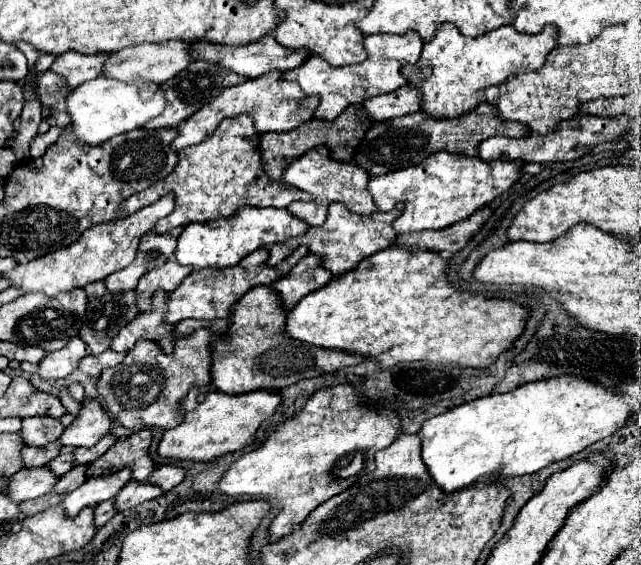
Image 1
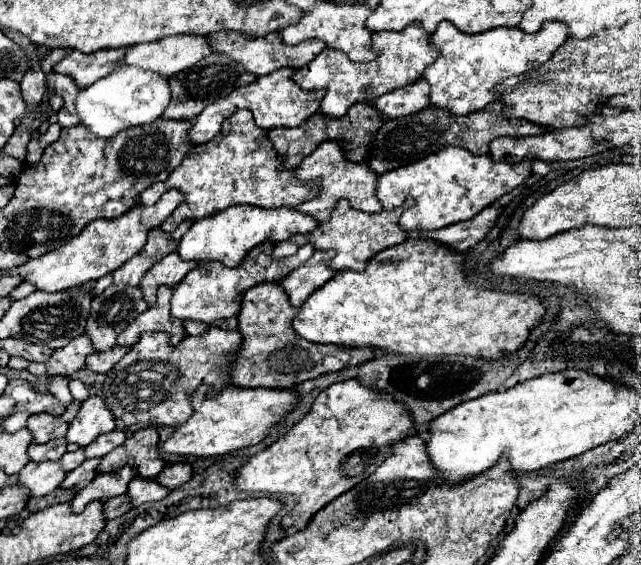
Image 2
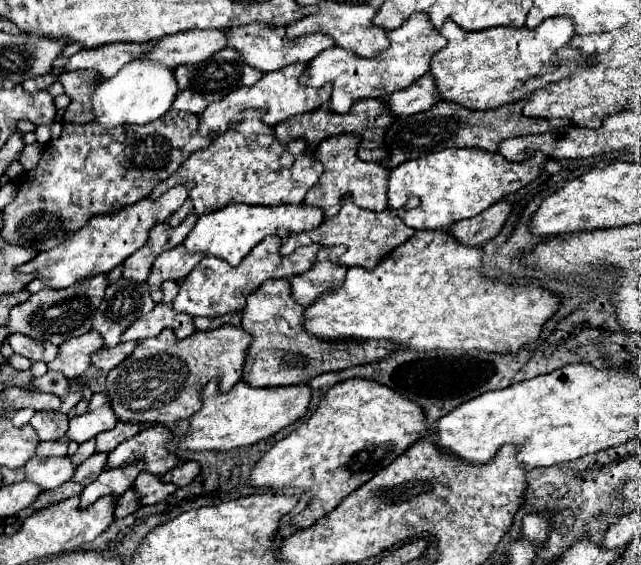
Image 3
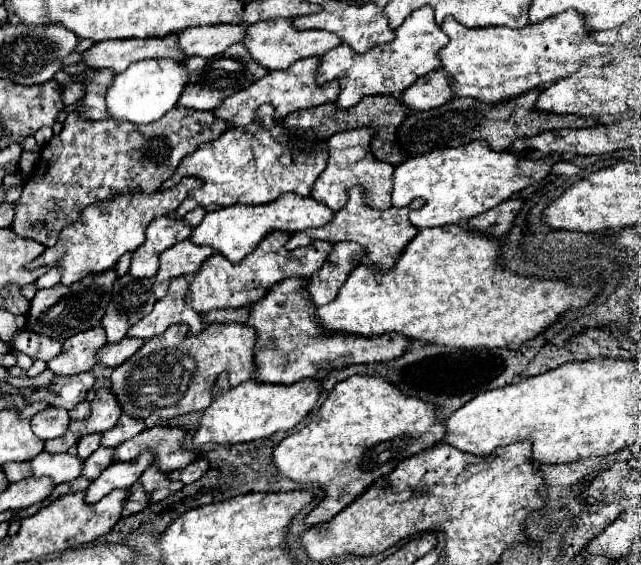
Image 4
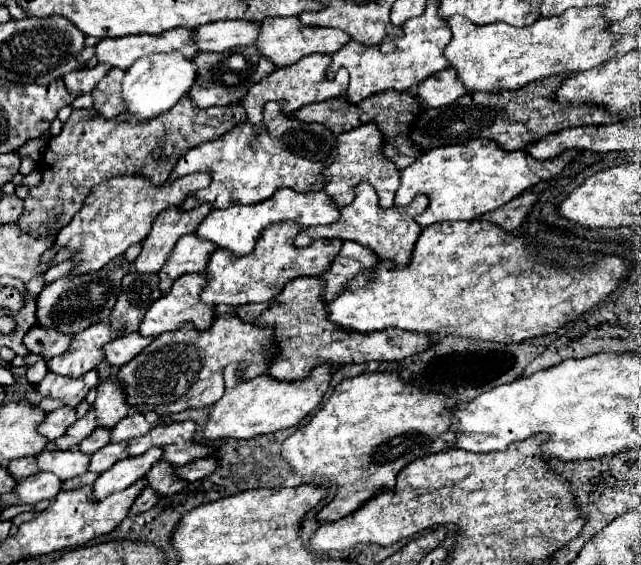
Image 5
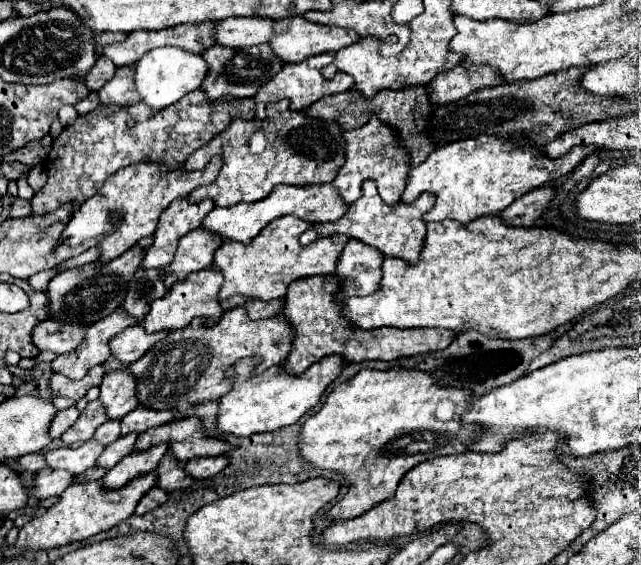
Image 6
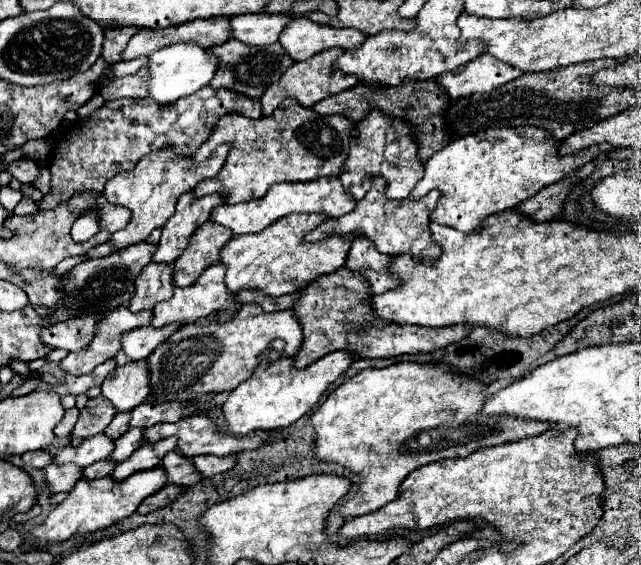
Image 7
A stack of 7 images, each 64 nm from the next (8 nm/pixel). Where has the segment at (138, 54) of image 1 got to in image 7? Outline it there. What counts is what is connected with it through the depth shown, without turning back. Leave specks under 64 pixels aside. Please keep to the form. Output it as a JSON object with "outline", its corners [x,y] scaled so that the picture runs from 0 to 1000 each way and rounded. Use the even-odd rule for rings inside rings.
{"outline":[[[378,25],[359,35],[362,67],[393,78],[393,81],[418,81],[427,78],[449,46],[456,28],[449,25]]]}

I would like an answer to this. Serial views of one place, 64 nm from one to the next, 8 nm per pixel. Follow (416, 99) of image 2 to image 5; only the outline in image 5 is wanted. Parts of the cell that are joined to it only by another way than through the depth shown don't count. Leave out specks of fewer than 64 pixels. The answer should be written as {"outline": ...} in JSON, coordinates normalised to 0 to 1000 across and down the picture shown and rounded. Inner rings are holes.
{"outline":[[[696,120],[693,127],[683,127],[683,131],[671,135],[668,142],[661,142],[661,149],[655,149],[655,156],[649,156],[646,166],[665,191],[686,191],[686,188],[705,184],[718,170],[724,170],[727,152],[715,138],[711,124]]]}

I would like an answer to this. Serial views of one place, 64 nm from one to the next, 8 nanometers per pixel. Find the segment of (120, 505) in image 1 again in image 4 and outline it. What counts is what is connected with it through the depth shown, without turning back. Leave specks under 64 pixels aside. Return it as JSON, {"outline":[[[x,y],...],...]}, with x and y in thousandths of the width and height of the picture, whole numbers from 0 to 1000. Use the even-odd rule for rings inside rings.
{"outline":[[[234,825],[234,828],[222,839],[222,860],[225,860],[225,867],[234,874],[237,888],[250,888],[250,885],[256,885],[262,874],[278,871],[287,857],[262,850],[262,839],[259,839],[259,835],[253,835],[246,825]]]}

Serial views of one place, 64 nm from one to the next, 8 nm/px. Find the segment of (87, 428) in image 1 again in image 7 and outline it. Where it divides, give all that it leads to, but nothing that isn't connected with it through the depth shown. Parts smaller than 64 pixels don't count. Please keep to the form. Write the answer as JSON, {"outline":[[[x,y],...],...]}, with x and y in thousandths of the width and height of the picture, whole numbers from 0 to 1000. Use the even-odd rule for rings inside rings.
{"outline":[[[231,637],[200,641],[184,648],[159,680],[159,697],[178,715],[184,729],[200,729],[234,701]]]}

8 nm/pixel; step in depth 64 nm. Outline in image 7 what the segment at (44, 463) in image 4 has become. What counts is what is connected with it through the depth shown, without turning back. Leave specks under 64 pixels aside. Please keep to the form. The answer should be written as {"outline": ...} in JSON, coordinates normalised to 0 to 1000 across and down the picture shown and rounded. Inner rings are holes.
{"outline":[[[150,768],[140,775],[131,775],[128,786],[122,793],[106,789],[100,796],[90,800],[90,807],[84,811],[90,821],[106,821],[115,818],[125,828],[134,828],[153,814],[162,814],[162,807],[172,807],[178,793],[178,779],[165,768]]]}

